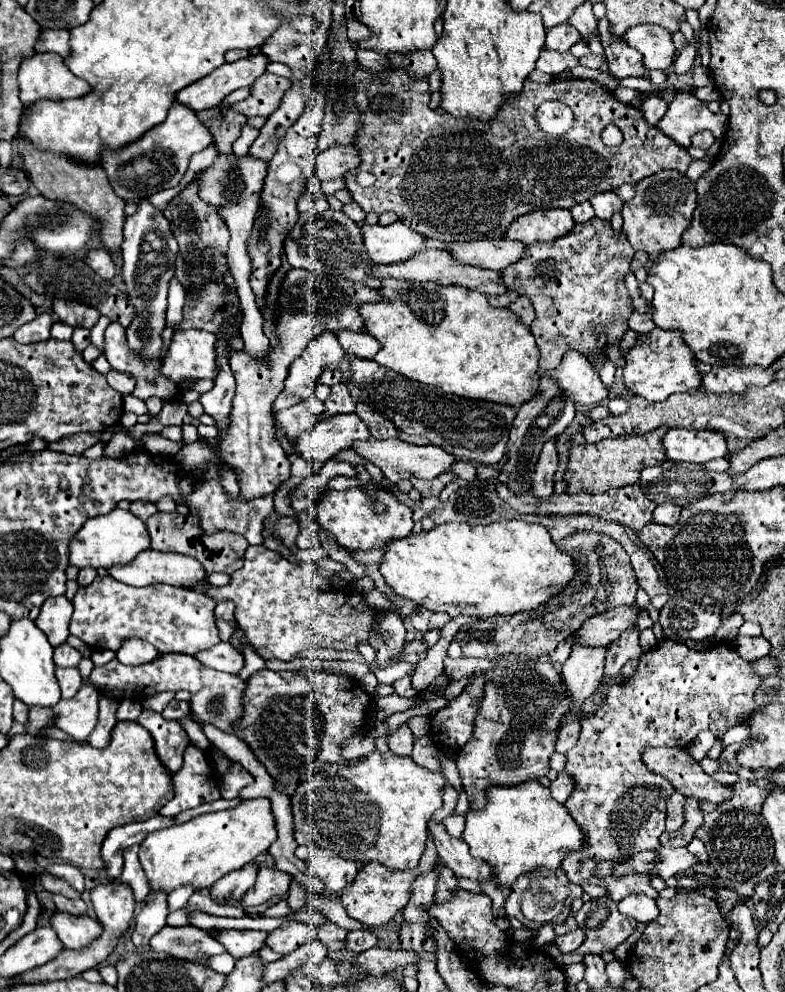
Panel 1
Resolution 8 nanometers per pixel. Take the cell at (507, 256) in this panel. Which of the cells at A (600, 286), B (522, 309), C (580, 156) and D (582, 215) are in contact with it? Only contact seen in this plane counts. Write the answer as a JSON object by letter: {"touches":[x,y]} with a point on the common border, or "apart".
{"A":{"touches":[517,261]},"B":"apart","C":{"touches":[476,240]},"D":"apart"}

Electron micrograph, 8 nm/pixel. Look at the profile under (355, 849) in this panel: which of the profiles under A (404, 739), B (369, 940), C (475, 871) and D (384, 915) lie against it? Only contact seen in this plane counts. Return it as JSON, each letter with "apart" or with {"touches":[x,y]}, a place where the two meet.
{"A":{"touches":[399,754]},"B":"apart","C":{"touches":[426,827]},"D":{"touches":[401,869]}}

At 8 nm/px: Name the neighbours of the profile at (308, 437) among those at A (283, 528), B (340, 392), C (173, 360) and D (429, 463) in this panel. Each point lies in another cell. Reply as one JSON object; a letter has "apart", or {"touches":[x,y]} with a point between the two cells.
{"A":"apart","B":{"touches":[337,414]},"C":"apart","D":{"touches":[359,440]}}

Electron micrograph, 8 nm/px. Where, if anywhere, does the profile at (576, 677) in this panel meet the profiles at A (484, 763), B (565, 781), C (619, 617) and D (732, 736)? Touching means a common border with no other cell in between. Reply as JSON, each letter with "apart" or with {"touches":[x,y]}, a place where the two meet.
{"A":{"touches":[565,696]},"B":"apart","C":{"touches":[589,646]},"D":"apart"}

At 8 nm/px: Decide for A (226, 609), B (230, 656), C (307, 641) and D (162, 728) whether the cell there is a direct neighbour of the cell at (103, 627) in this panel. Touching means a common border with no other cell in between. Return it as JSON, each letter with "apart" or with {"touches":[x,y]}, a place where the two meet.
{"A":{"touches":[214,609]},"B":{"touches":[208,648]},"C":{"touches":[208,595]},"D":"apart"}

